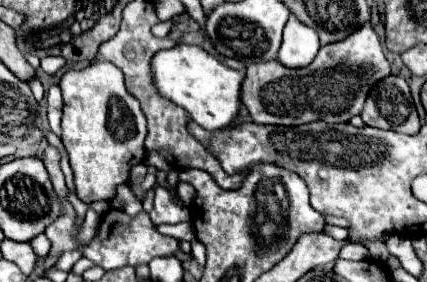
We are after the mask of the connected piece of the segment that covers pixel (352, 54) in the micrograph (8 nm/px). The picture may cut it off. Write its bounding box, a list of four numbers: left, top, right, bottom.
[241,24,391,126]

